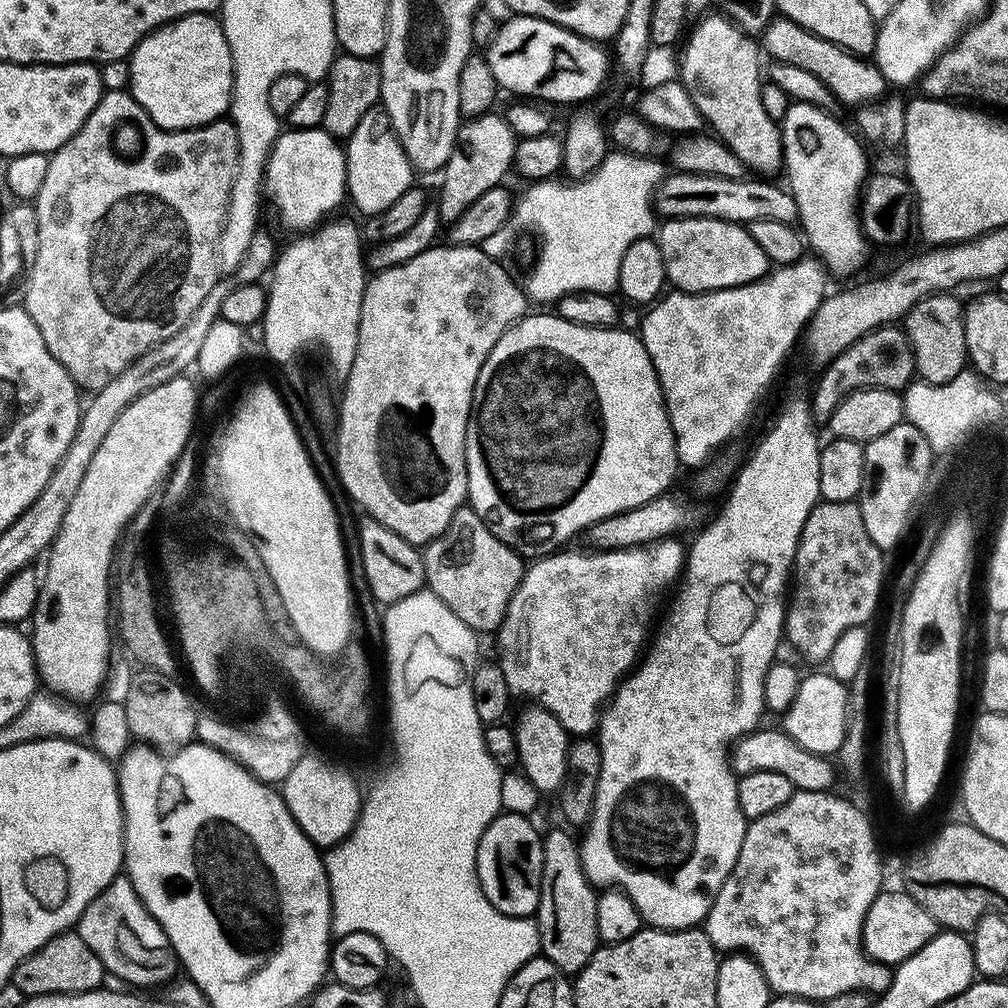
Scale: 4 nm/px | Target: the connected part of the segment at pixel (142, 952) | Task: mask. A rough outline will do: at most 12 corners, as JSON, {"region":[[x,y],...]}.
{"region":[[116,878],[76,931],[140,988],[179,969],[132,881]]}

